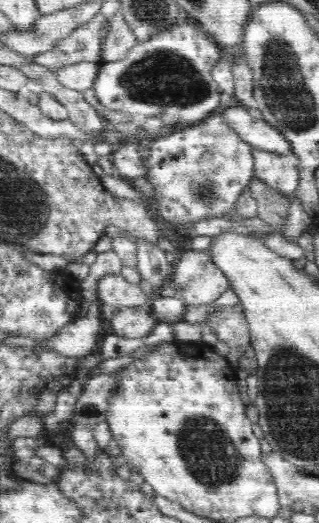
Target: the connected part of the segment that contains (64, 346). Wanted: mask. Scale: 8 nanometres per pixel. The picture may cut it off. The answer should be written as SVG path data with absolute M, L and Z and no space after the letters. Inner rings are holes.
M98 299L91 301L85 318L77 318L74 322L65 325L45 344L34 348L48 348L61 356L84 357L91 355L95 348L95 342L97 342L99 330L102 330L99 327L102 321L99 310L101 304Z

